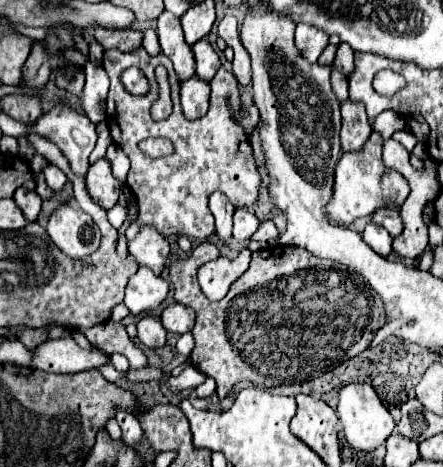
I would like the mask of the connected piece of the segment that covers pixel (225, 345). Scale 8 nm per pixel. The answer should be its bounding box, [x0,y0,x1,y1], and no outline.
[170,241,384,398]

